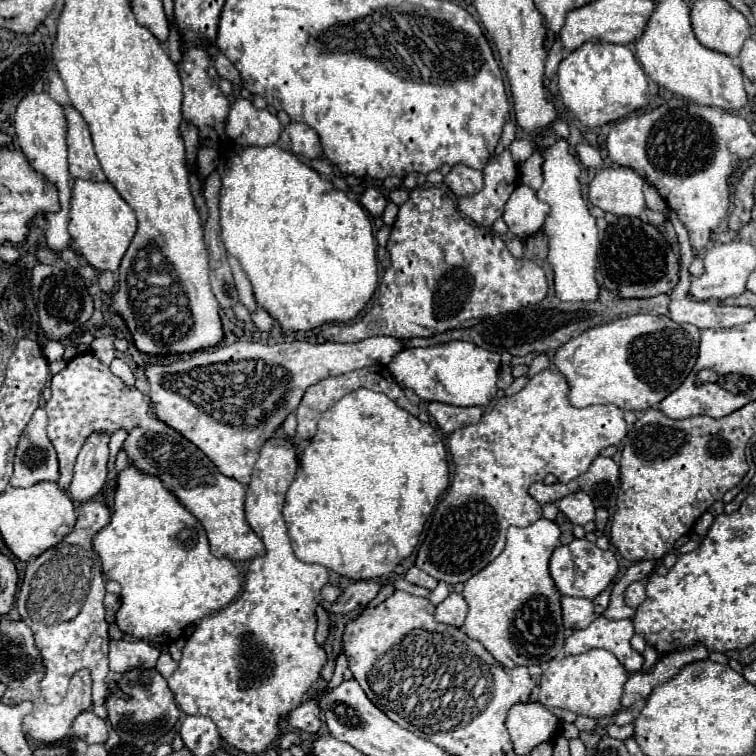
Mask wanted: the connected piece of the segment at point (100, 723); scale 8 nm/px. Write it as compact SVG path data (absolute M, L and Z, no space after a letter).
M90 706L88 711L82 711L74 723L72 729L76 733L78 739L84 739L88 745L90 743L104 743L108 739L108 727L106 721L100 719L93 711L93 706Z

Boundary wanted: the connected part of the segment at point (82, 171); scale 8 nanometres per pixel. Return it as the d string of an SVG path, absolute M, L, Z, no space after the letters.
M66 107L66 119L68 119L68 165L70 175L76 179L88 179L88 181L106 181L106 175L100 169L100 163L96 159L92 137L86 121L82 115Z

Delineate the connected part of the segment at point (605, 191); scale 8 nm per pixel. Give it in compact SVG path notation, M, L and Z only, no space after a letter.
M628 167L600 169L588 185L588 201L606 213L638 217L644 209L644 179Z

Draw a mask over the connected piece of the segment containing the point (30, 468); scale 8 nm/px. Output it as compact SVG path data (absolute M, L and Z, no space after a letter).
M36 409L30 423L22 431L14 457L12 487L32 487L40 481L58 481L58 459L56 451L46 435L46 411Z

